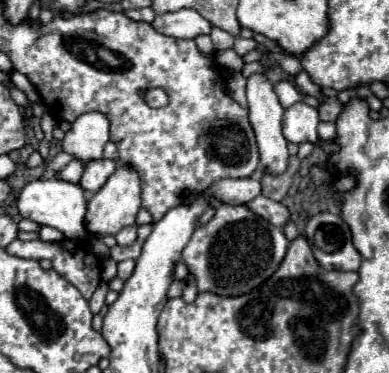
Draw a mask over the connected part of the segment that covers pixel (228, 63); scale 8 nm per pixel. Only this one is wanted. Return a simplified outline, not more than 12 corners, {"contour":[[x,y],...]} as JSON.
{"contour":[[234,50],[216,52],[218,66],[232,68],[236,72],[244,66]]}

